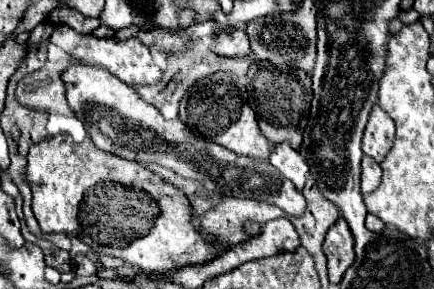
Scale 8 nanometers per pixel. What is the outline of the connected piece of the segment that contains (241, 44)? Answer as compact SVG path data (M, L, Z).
M229 30L221 32L217 36L217 44L213 48L219 56L229 56L229 58L241 58L251 54L251 40L247 32L243 30Z

